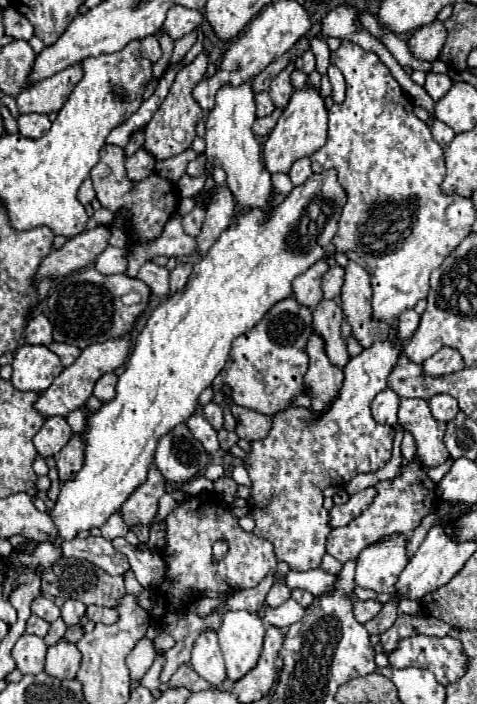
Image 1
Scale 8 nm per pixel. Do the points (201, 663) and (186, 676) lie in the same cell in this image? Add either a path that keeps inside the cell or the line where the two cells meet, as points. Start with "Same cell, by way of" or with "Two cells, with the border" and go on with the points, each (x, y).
Two cells, with the border (190, 665), (201, 678), (204, 678), (211, 686), (214, 686), (214, 689)

